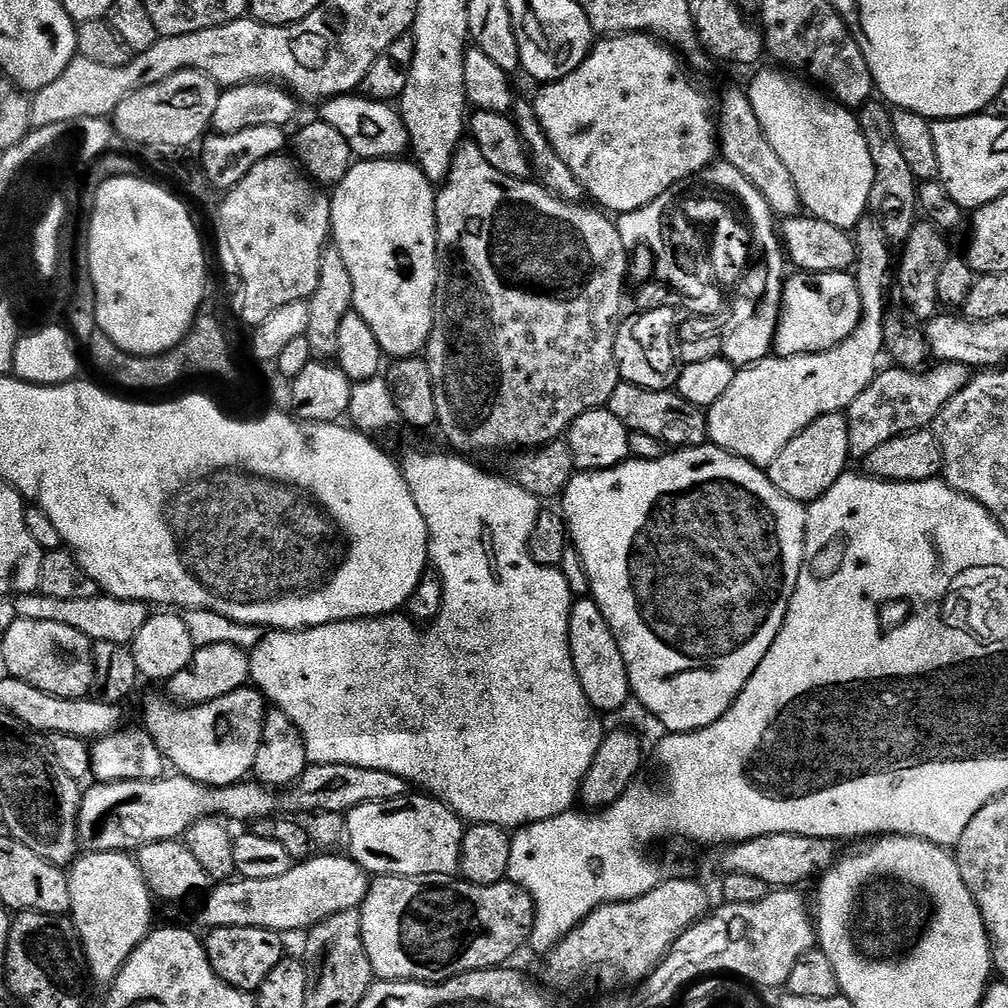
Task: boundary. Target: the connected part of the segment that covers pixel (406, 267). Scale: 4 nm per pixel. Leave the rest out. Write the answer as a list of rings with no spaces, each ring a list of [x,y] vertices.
[[[393,158],[391,160],[360,160],[353,163],[348,173],[342,178],[340,184],[335,186],[331,193],[330,199],[332,202],[332,231],[330,233],[331,239],[334,241],[334,246],[342,254],[342,262],[346,266],[346,270],[350,274],[350,282],[352,283],[352,308],[361,316],[366,322],[366,326],[370,326],[370,330],[374,330],[374,338],[378,338],[378,346],[382,346],[385,357],[399,358],[401,356],[418,356],[423,353],[428,346],[428,339],[430,338],[430,330],[432,329],[432,304],[436,300],[436,193],[437,189],[434,187],[433,181],[426,178],[426,174],[422,174],[422,170],[416,167],[415,163],[408,162],[400,158]]]

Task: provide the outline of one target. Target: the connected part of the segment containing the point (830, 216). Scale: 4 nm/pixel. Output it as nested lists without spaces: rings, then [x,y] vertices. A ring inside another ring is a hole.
[[[761,67],[761,72],[753,78],[752,85],[747,85],[750,106],[754,106],[754,114],[758,114],[758,122],[762,122],[762,130],[766,138],[770,138],[770,146],[774,146],[774,151],[778,158],[782,158],[786,170],[790,170],[790,178],[794,178],[801,205],[807,211],[809,208],[812,211],[809,213],[815,219],[830,222],[830,226],[845,230],[855,229],[856,225],[865,219],[870,190],[874,186],[874,162],[870,162],[870,146],[866,146],[866,138],[862,138],[857,113],[851,108],[837,104],[811,83],[787,71],[777,70],[775,67],[763,68]]]

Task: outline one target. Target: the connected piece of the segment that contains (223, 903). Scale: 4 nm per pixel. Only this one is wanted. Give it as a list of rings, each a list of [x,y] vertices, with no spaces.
[[[316,854],[305,858],[293,863],[286,874],[278,874],[278,878],[232,878],[217,883],[203,897],[204,909],[200,912],[200,920],[208,924],[209,929],[254,926],[289,934],[299,928],[307,930],[342,912],[359,909],[368,893],[369,873],[347,855],[336,855],[340,854]]]

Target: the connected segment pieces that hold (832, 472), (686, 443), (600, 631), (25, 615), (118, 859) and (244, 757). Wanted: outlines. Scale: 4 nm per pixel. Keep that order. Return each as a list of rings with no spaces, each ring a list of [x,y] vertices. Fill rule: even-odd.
[[[844,412],[826,414],[810,422],[806,430],[790,438],[790,442],[786,442],[784,449],[767,465],[770,482],[774,482],[774,486],[778,486],[782,494],[786,494],[786,498],[807,506],[826,494],[826,490],[830,490],[830,486],[834,486],[834,482],[838,482],[838,478],[845,475],[847,468],[844,467],[850,464],[849,444],[847,415]]]
[[[621,384],[610,394],[607,408],[612,411],[614,418],[628,427],[629,432],[650,434],[650,438],[658,438],[665,446],[673,449],[697,448],[708,440],[708,418],[705,409],[696,404],[686,402],[675,390],[655,392],[639,388],[633,384]]]
[[[580,598],[573,603],[570,610],[568,641],[574,670],[578,674],[578,682],[582,682],[582,690],[588,703],[600,714],[618,711],[627,700],[630,700],[632,687],[626,662],[622,658],[622,650],[595,600]]]
[[[39,594],[16,596],[15,615],[22,620],[34,622],[62,622],[62,626],[74,626],[82,634],[86,634],[93,642],[114,642],[131,645],[135,636],[150,617],[147,604],[139,604],[133,600],[115,600],[107,594],[97,594],[90,598],[50,598]]]
[[[84,852],[67,869],[68,885],[70,886],[70,917],[71,927],[76,927],[75,935],[78,944],[84,947],[84,960],[88,963],[88,972],[96,984],[111,985],[120,972],[121,966],[130,958],[130,954],[153,931],[152,904],[154,897],[144,881],[144,875],[136,862],[135,855],[128,852]]]
[[[245,686],[226,694],[222,698],[214,698],[205,704],[177,706],[171,699],[163,700],[160,696],[152,696],[144,704],[143,731],[158,746],[165,761],[172,764],[179,775],[190,778],[199,784],[209,784],[211,788],[225,788],[231,784],[241,783],[251,773],[256,751],[260,745],[262,726],[266,715],[266,700],[255,687]]]

